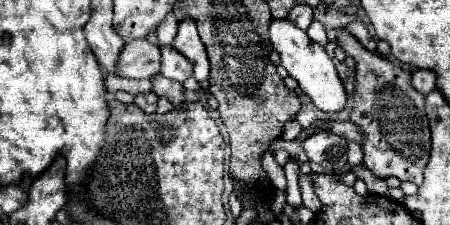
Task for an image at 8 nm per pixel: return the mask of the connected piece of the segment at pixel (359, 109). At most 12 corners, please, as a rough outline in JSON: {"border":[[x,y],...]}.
{"border":[[363,48],[349,120],[363,166],[421,186],[431,152],[425,96],[411,72]]}

